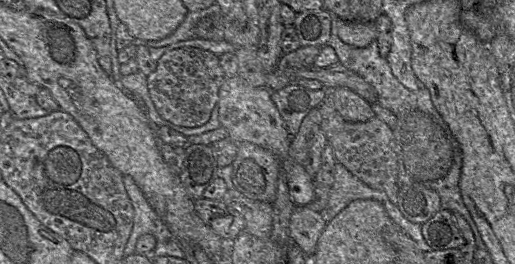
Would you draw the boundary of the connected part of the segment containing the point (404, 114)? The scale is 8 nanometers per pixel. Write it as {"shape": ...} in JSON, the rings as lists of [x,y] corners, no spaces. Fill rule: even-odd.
{"shape":[[[333,16],[329,45],[334,48],[339,63],[355,72],[377,92],[378,102],[371,104],[376,116],[394,133],[398,161],[398,187],[420,185],[436,191],[441,198],[442,209],[459,213],[470,225],[478,248],[486,248],[472,216],[465,206],[460,191],[462,150],[448,125],[436,110],[430,92],[423,88],[413,92],[393,75],[386,58],[380,55],[377,40],[364,48],[344,43],[338,34],[339,18]]]}

